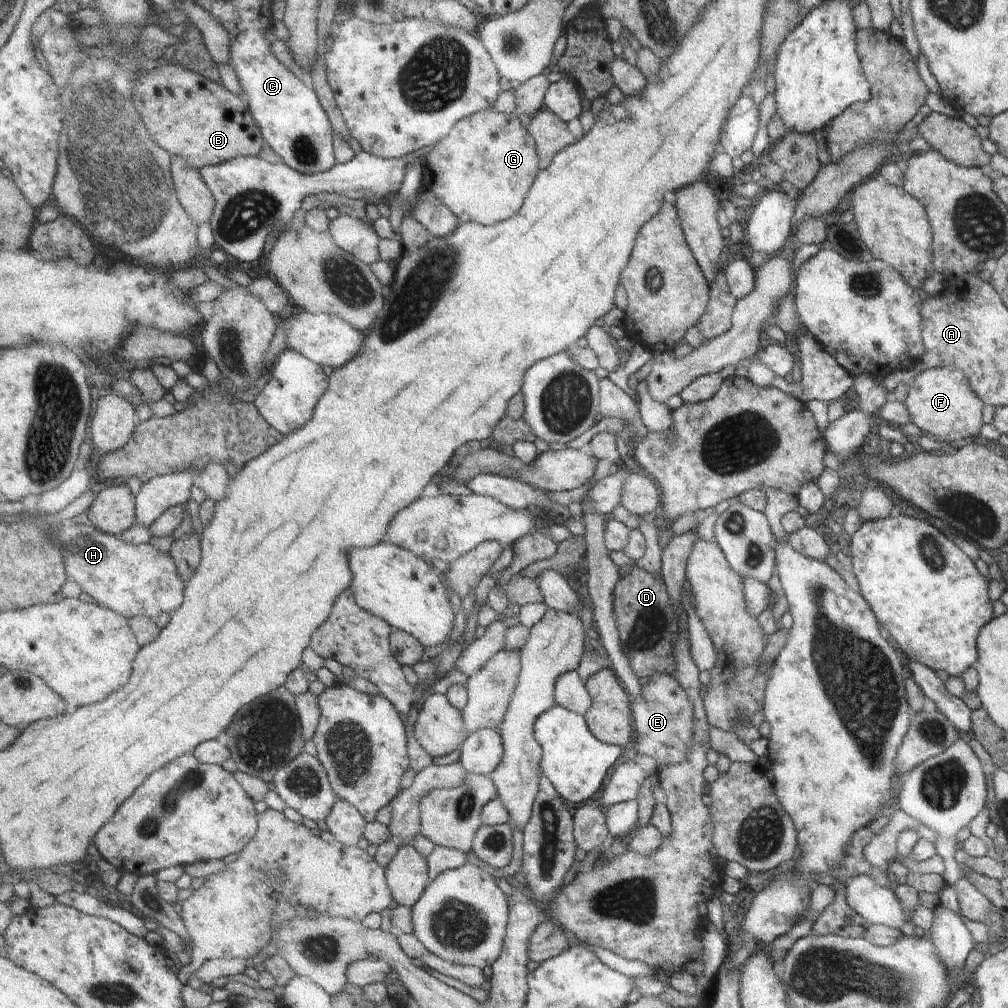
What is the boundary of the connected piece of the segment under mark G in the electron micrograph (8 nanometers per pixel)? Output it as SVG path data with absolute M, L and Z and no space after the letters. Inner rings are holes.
M544 75L537 76L537 78L530 78L527 80L527 82L520 84L515 89L517 106L516 112L502 113L495 109L487 109L465 117L462 121L459 121L458 124L454 126L453 130L442 141L439 141L427 154L427 161L424 167L424 186L416 195L416 202L414 203L414 206L418 203L418 198L420 197L421 193L429 192L433 194L435 198L441 199L449 207L449 210L451 210L451 212L459 219L460 223L479 222L479 224L497 224L497 222L501 222L501 220L507 220L507 218L513 218L515 214L519 214L519 210L521 210L521 206L523 206L523 202L525 202L525 198L527 198L527 194L529 194L529 190L531 190L531 187L534 185L534 180L538 177L538 174L542 168L540 166L540 158L536 140L530 131L525 128L523 124L521 124L518 114L525 114L525 116L532 118L539 111L543 110L543 108L546 108L545 97L549 85L550 83L547 82Z

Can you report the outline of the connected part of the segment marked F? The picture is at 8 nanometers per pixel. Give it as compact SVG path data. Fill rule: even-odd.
M953 367L929 368L916 374L907 384L903 406L909 422L938 442L958 445L963 438L979 433L984 425L981 420L983 402L971 392L967 378Z

